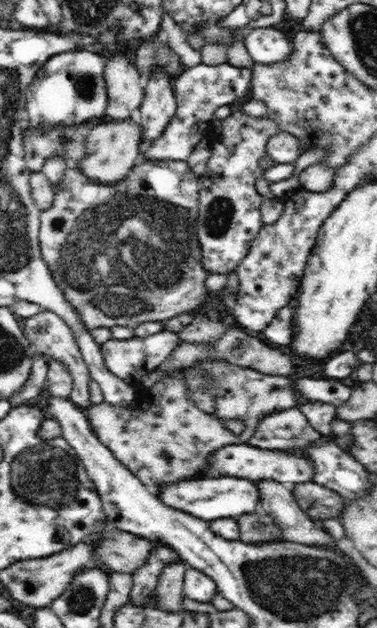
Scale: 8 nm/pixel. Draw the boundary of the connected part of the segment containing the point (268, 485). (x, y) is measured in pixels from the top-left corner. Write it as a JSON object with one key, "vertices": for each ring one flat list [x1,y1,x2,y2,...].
{"vertices":[[259,479,254,483,261,501,259,509,263,509,267,515,275,519,285,541,323,547,323,549,335,549,347,555,329,533,325,533,323,529,317,529,315,523,307,519,307,515,299,509,299,505,293,499,291,486,265,479]]}

